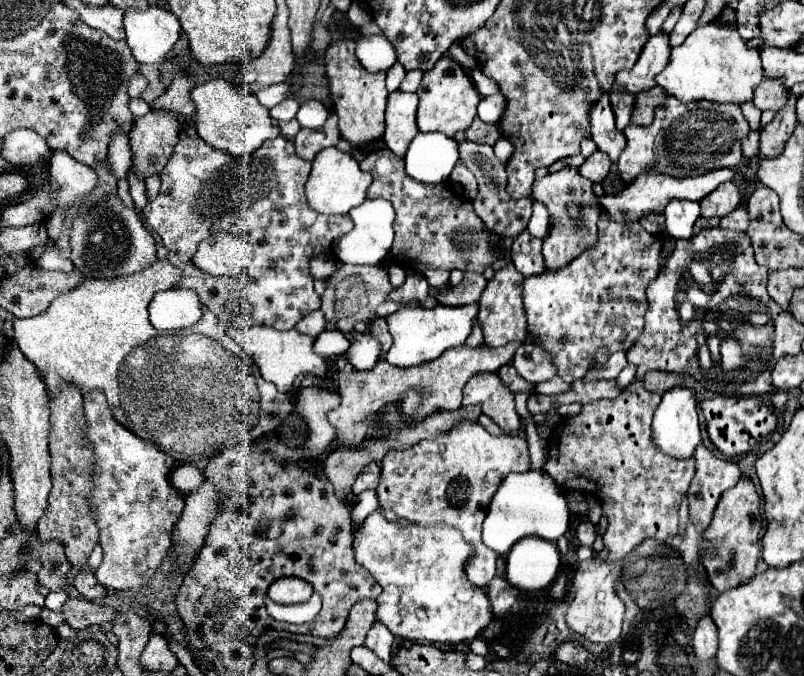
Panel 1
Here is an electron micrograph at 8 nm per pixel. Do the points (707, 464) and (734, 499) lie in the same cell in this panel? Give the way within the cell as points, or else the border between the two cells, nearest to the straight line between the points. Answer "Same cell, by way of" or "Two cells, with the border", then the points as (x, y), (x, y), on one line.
Two cells, with the border (704, 531), (712, 522), (714, 511), (721, 496), (727, 490), (734, 488), (741, 478)

